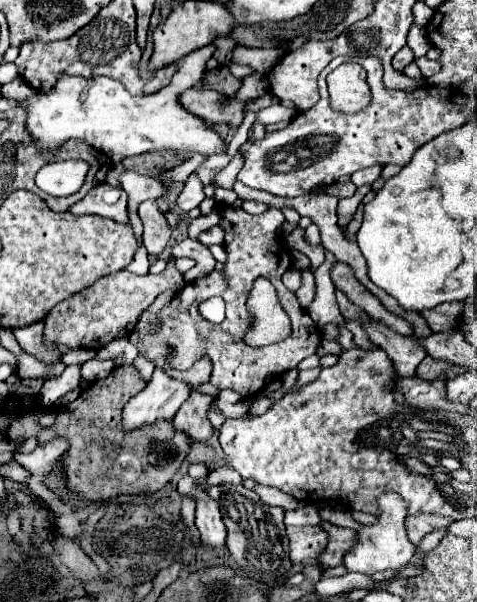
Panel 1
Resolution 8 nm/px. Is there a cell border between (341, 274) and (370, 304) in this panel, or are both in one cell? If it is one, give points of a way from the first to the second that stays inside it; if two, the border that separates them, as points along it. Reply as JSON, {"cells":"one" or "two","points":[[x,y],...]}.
{"cells":"one","points":[[352,292]]}

